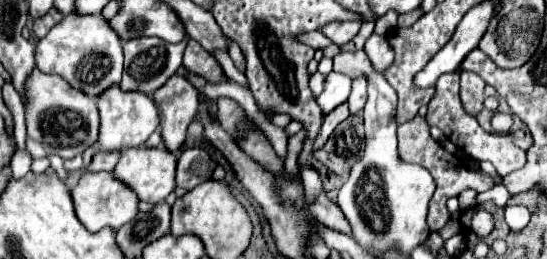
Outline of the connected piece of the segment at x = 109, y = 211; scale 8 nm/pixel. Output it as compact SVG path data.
M83 173L79 183L71 189L75 215L85 225L87 231L101 231L103 227L113 227L115 231L135 219L137 215L137 195L123 183L115 181L111 173Z

